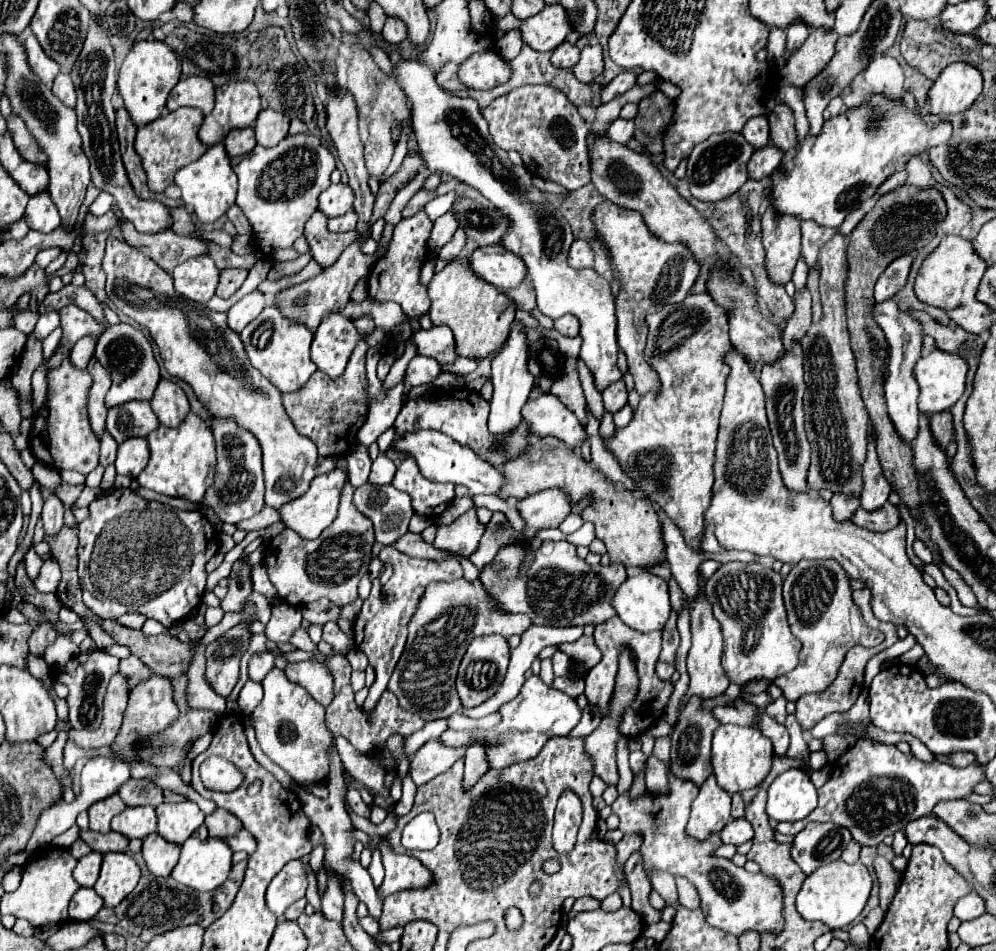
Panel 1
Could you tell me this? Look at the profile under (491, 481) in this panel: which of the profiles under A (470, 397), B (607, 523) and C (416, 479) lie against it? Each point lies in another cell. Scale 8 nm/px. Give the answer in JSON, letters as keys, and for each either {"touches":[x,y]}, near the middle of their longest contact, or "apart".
{"A":{"touches":[455,441]},"B":{"touches":[503,481]},"C":{"touches":[423,475]}}

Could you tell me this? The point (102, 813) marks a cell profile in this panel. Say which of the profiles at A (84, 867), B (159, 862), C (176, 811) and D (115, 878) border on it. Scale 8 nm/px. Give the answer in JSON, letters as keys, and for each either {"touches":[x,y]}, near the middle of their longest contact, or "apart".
{"A":"apart","B":"apart","C":"apart","D":"apart"}

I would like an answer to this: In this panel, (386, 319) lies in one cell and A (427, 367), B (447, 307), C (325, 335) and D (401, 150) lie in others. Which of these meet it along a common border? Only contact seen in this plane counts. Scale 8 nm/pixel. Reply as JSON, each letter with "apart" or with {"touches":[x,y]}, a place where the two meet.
{"A":"apart","B":"apart","C":{"touches":[344,316]},"D":"apart"}

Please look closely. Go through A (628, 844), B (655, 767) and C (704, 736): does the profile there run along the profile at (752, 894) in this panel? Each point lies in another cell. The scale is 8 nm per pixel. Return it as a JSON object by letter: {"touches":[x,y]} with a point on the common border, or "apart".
{"A":{"touches":[639,835]},"B":{"touches":[667,776]},"C":{"touches":[673,770]}}

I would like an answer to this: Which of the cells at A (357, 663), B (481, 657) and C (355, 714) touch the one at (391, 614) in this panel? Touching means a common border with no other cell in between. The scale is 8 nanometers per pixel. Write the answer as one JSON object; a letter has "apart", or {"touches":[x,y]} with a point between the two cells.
{"A":{"touches":[363,653]},"B":"apart","C":{"touches":[374,705]}}

